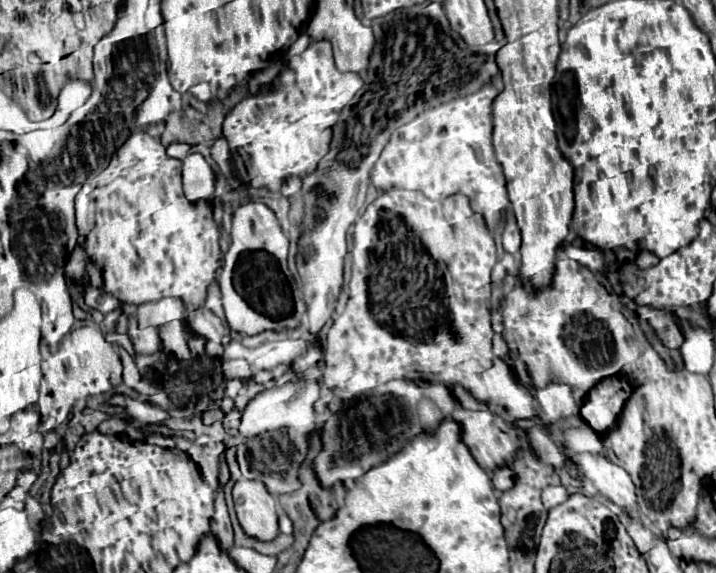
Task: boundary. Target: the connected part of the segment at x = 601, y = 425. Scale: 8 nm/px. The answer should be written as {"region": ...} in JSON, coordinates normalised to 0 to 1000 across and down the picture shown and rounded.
{"region":[[[855,656],[855,660],[841,663],[821,684],[818,702],[813,705],[813,712],[810,712],[813,733],[832,757],[849,754],[858,743],[880,684],[883,684],[883,677],[869,656]]]}

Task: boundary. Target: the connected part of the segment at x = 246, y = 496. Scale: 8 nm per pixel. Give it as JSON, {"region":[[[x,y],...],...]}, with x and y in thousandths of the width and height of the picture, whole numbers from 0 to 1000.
{"region":[[[338,834],[327,845],[324,866],[332,911],[346,935],[363,946],[380,946],[391,932],[385,869],[366,841]]]}

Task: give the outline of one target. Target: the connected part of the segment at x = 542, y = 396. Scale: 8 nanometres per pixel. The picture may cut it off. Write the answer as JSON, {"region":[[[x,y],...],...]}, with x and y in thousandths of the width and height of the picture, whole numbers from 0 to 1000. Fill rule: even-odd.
{"region":[[[768,667],[760,677],[749,681],[751,702],[757,705],[757,716],[768,733],[782,733],[791,726],[799,726],[807,719],[807,702],[802,695],[802,681],[793,670]]]}

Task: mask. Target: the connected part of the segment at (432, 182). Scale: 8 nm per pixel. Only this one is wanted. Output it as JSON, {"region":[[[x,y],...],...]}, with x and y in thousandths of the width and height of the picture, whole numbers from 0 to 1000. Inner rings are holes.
{"region":[[[676,147],[668,161],[654,164],[648,171],[628,175],[609,188],[601,188],[601,192],[584,199],[575,213],[553,223],[547,230],[545,248],[539,251],[539,258],[534,262],[534,269],[522,290],[520,321],[534,335],[545,332],[547,325],[564,328],[564,332],[584,332],[592,342],[598,342],[601,349],[617,349],[617,346],[626,346],[640,335],[651,339],[656,346],[662,370],[670,370],[679,380],[682,398],[690,401],[690,394],[698,384],[701,366],[707,366],[712,360],[701,290],[696,286],[696,279],[690,272],[690,258],[687,258],[687,178],[696,164],[698,164],[698,157],[693,150]]]}

